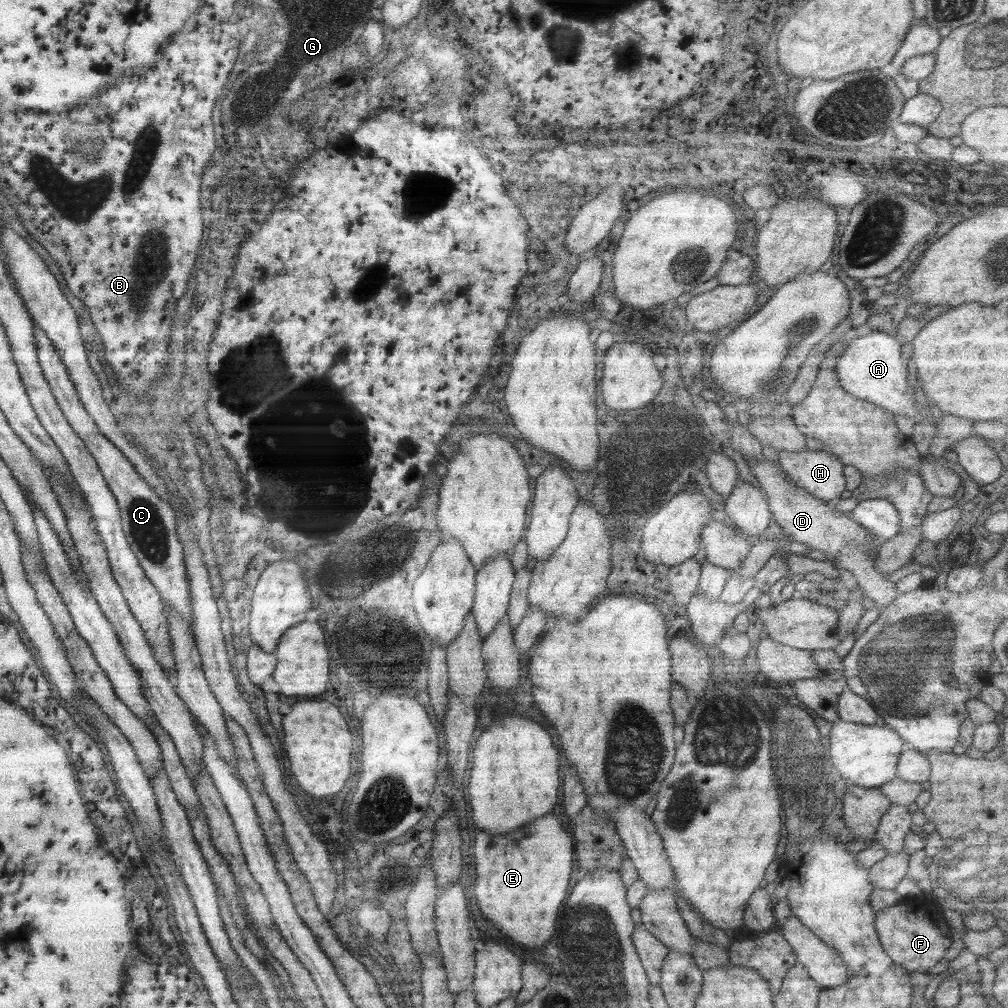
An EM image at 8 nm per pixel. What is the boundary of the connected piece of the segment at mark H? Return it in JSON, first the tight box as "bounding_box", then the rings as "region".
{"bounding_box":[777,451,844,503],"region":[[[777,451],[777,465],[809,495],[826,503],[839,499],[844,490],[843,465],[827,451]]]}

